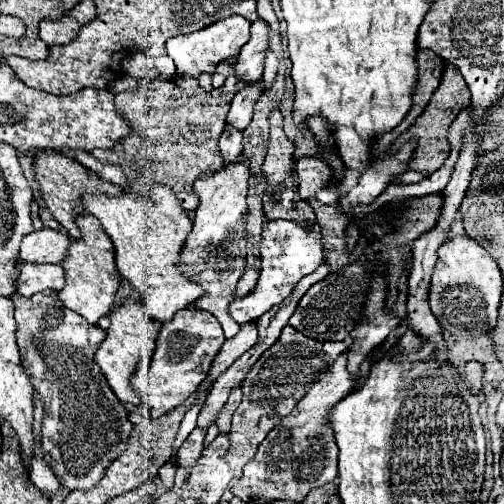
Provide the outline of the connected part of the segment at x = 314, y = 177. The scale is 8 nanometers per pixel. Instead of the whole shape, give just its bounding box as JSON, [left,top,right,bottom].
[296,156,332,200]

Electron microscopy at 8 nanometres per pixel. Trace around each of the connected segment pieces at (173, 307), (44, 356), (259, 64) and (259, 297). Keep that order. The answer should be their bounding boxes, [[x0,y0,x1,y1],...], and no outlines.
[[84,172,202,324],[12,290,132,490],[234,18,270,84],[228,220,324,324]]

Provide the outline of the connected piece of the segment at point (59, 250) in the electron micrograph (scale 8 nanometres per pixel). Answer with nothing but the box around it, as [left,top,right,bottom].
[20,228,72,264]

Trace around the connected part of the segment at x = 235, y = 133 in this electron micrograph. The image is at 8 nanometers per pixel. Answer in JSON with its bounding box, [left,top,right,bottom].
[220,126,242,162]

